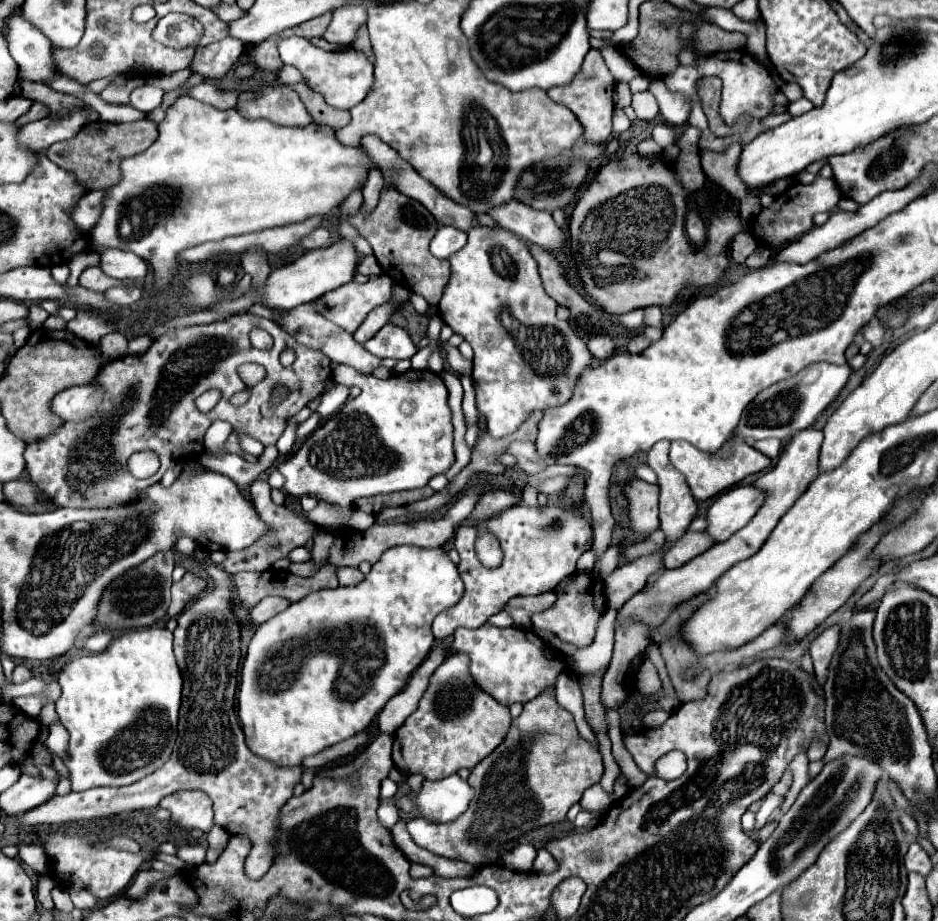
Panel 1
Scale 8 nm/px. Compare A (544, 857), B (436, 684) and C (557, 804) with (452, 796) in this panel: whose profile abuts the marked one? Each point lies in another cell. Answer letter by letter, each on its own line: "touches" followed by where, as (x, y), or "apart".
A: apart
B: touches (441, 778)
C: touches (451, 820)

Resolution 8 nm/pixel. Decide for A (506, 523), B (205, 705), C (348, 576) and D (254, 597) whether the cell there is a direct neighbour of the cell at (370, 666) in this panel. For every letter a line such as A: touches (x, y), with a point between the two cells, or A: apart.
A: touches (449, 606)
B: touches (245, 738)
C: touches (355, 584)
D: touches (315, 592)

